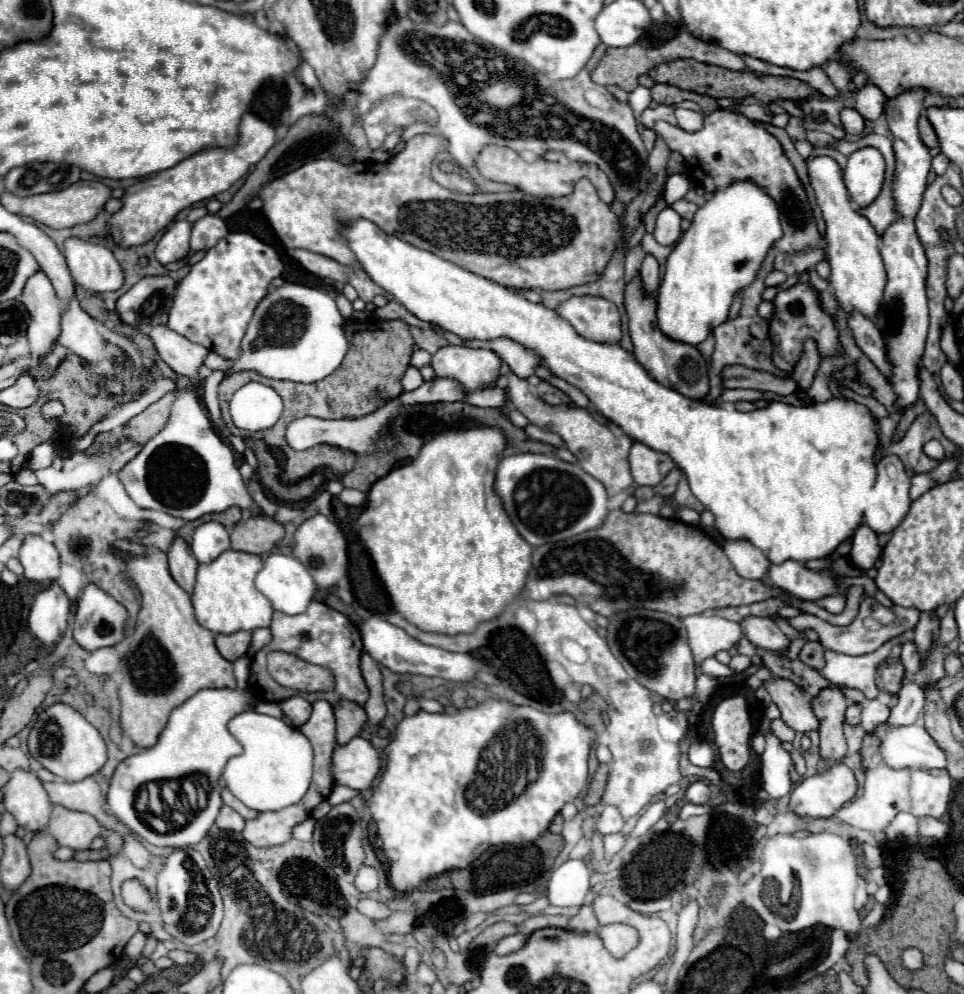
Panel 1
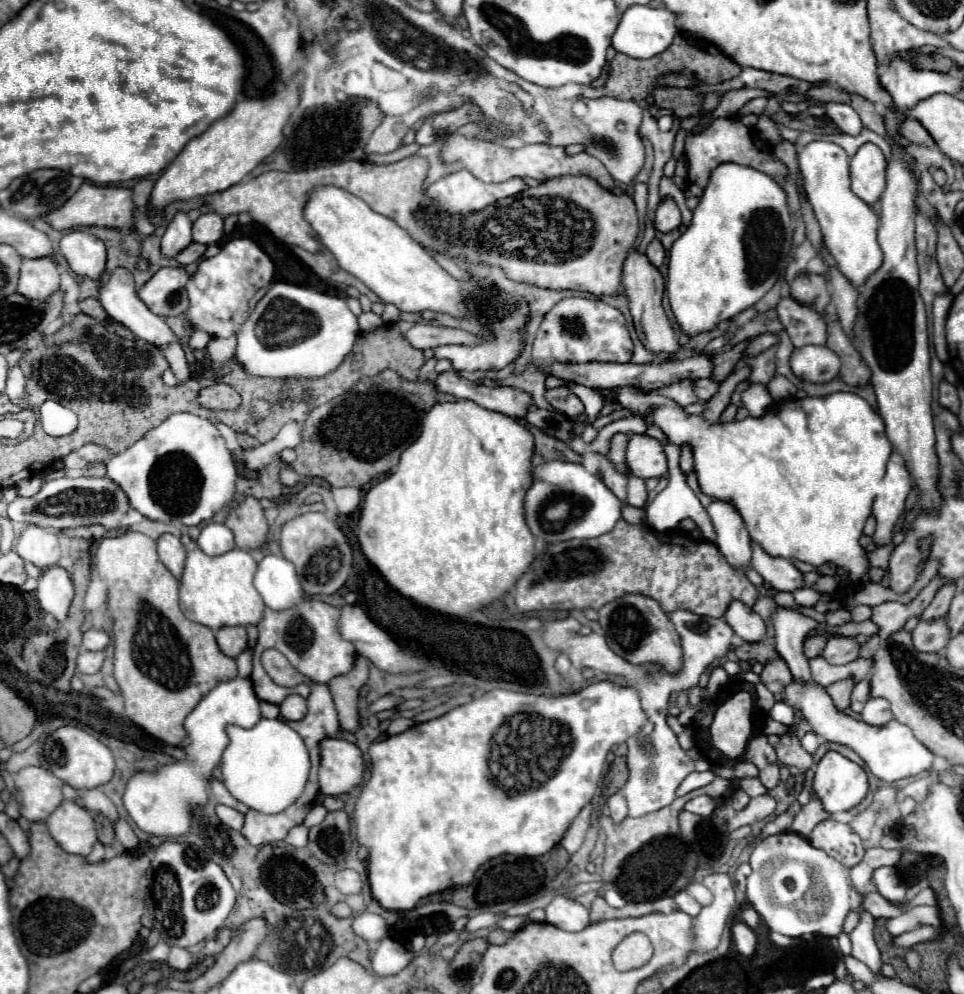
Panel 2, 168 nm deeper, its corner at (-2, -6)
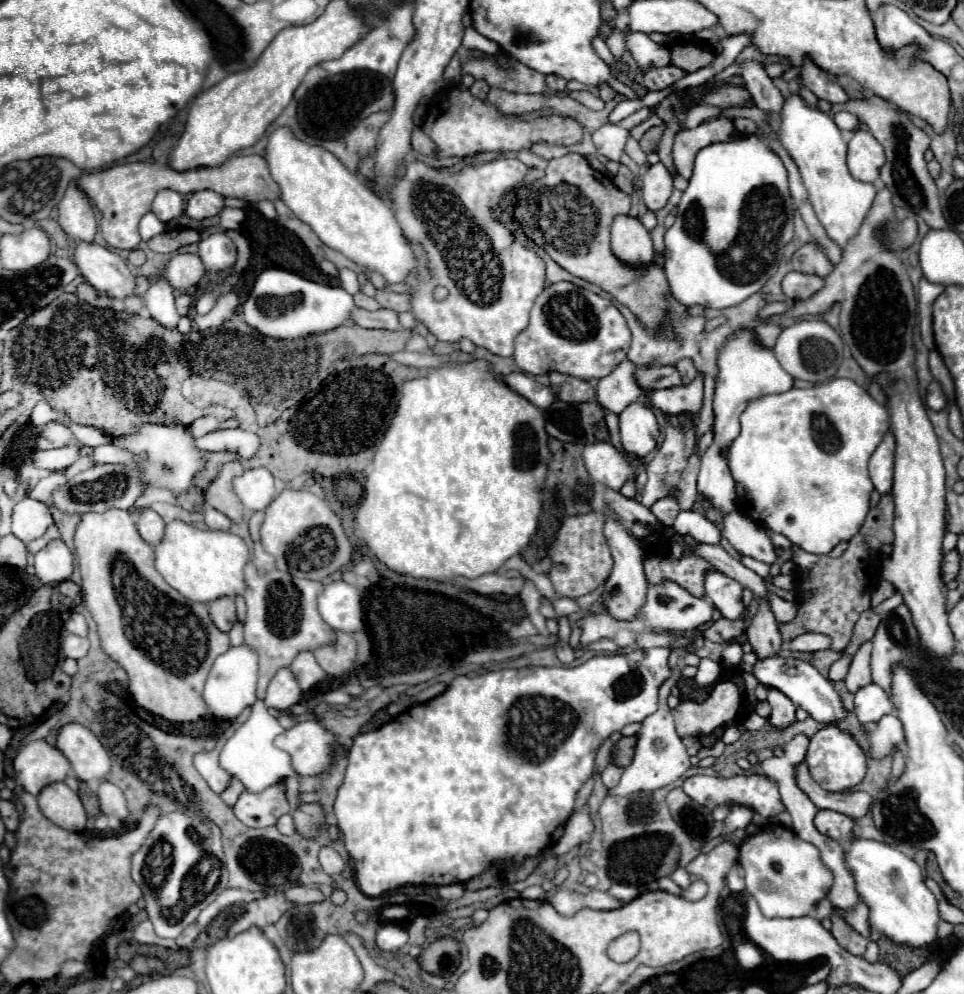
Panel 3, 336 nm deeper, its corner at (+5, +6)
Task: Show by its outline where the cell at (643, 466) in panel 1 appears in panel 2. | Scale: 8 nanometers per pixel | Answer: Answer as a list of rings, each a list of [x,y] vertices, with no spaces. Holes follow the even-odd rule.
[[[633,433],[629,437],[625,459],[631,473],[641,479],[667,475],[667,459],[665,459],[663,445],[645,433],[643,435]]]

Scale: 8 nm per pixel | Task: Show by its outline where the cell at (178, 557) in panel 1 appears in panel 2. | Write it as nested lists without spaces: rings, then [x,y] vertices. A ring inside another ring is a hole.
[[[163,533],[157,539],[157,553],[159,553],[161,563],[179,579],[179,575],[183,573],[183,559],[187,553],[181,539],[171,533]]]

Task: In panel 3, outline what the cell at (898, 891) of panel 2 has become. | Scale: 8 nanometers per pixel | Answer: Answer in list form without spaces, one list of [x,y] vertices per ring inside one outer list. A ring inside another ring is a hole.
[[[856,839],[846,849],[846,863],[856,879],[858,895],[870,907],[870,929],[880,931],[896,943],[908,943],[912,947],[928,947],[938,941],[936,925],[940,917],[936,899],[924,885],[916,861],[884,843]]]

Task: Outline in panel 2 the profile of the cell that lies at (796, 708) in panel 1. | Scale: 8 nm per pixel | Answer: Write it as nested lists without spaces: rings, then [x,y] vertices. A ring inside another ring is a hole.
[[[777,655],[777,657],[769,659],[769,661],[763,665],[761,681],[763,681],[763,685],[775,695],[775,699],[781,701],[781,699],[783,699],[783,687],[793,681],[793,675],[791,675],[787,663]]]

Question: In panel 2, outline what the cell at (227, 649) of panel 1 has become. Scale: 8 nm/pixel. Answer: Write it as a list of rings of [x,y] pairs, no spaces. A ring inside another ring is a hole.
[[[237,625],[237,627],[221,627],[215,631],[219,649],[229,655],[229,657],[237,657],[241,651],[247,649],[247,633],[245,627]]]

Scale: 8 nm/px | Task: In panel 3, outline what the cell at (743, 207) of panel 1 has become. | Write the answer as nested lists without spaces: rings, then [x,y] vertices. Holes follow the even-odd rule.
[[[750,135],[732,143],[714,143],[698,151],[690,185],[684,191],[674,225],[666,231],[664,273],[672,297],[686,305],[702,305],[712,309],[734,307],[758,293],[764,283],[776,273],[784,257],[784,247],[794,235],[792,225],[792,197],[788,191],[786,167],[780,157],[770,151],[766,141]]]

